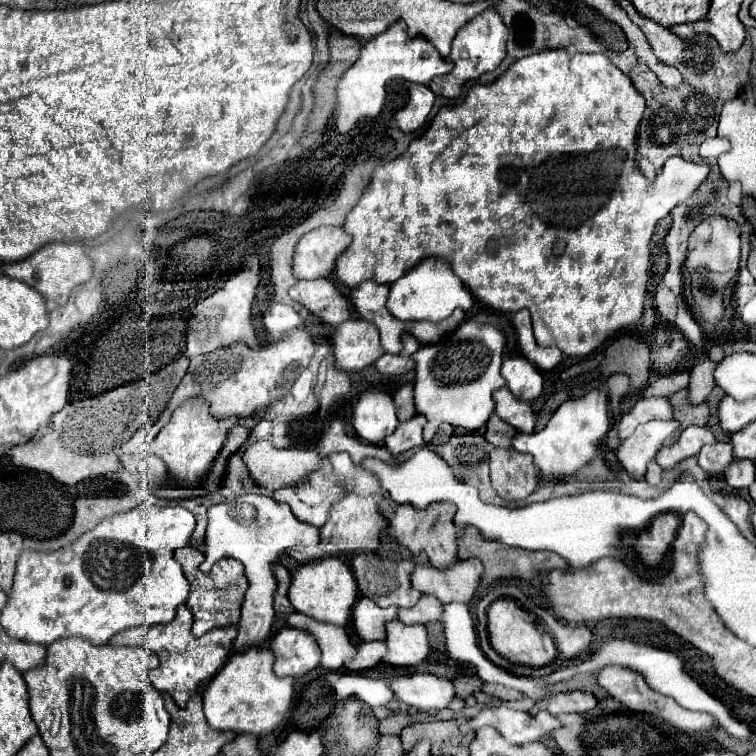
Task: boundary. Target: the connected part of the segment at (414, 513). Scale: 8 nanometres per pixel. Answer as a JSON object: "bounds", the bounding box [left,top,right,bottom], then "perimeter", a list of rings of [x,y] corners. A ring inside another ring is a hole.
{"bounds":[383,503,457,567],"perimeter":[[[397,503],[387,513],[389,525],[383,531],[383,535],[399,541],[413,555],[417,555],[419,551],[425,551],[429,555],[429,561],[435,567],[447,567],[449,561],[453,563],[457,559],[457,531],[453,525],[453,517],[455,517],[455,505],[451,505],[451,503],[435,503],[423,511],[411,509],[411,505],[399,505]]]}

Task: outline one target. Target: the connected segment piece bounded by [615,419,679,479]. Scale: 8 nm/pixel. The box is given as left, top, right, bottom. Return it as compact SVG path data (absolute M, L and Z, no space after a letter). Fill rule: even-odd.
M649 421L639 425L635 433L621 441L615 451L619 463L633 479L643 479L647 471L647 463L655 459L663 441L671 437L679 429L677 421Z

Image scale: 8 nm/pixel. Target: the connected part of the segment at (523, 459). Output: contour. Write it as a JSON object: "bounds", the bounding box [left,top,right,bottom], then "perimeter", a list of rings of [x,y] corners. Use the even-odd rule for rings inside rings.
{"bounds":[491,449,539,501],"perimeter":[[[491,449],[491,481],[499,497],[517,501],[529,497],[539,485],[539,471],[529,453],[511,449]]]}

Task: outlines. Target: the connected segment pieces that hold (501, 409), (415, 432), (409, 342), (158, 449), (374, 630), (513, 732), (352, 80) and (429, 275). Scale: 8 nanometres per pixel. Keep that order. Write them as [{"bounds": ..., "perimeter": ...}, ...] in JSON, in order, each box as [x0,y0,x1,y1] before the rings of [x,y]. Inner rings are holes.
[{"bounds":[493,387,535,433],"perimeter":[[[507,387],[495,389],[493,399],[497,403],[495,411],[503,421],[513,425],[521,433],[533,433],[535,413],[527,401],[519,401],[513,393],[509,393]]]},{"bounds":[385,415,425,455],"perimeter":[[[415,415],[411,417],[411,421],[405,421],[401,423],[395,433],[391,433],[391,437],[385,439],[385,447],[389,447],[389,451],[393,455],[399,455],[403,451],[409,451],[413,447],[423,447],[425,441],[423,441],[423,425],[425,425],[425,417],[423,415]]]},{"bounds":[401,333,419,357],"perimeter":[[[405,333],[405,335],[401,337],[401,343],[403,343],[403,351],[401,351],[401,355],[403,355],[403,357],[411,357],[411,355],[419,349],[417,339],[415,339],[413,335],[409,335],[409,333]]]},{"bounds":[149,397,227,481],"perimeter":[[[193,397],[175,409],[171,421],[149,443],[149,451],[165,461],[167,471],[171,475],[189,481],[191,477],[205,475],[211,469],[211,463],[221,451],[225,439],[227,439],[227,429],[221,427],[221,421],[209,413],[207,401],[203,401],[203,397]]]},{"bounds":[353,597,397,641],"perimeter":[[[361,597],[353,607],[353,627],[363,641],[385,641],[385,623],[397,619],[397,607],[379,607]]]},{"bounds":[465,707,561,745],"perimeter":[[[487,707],[475,717],[467,719],[465,729],[479,729],[483,725],[495,727],[507,741],[513,745],[525,745],[539,741],[543,735],[549,735],[553,729],[561,727],[559,719],[547,711],[539,711],[535,717],[525,711],[515,711],[509,707]]]},{"bounds":[335,21,451,133],"perimeter":[[[403,21],[393,23],[387,31],[361,45],[359,59],[343,73],[337,85],[337,107],[335,107],[335,131],[349,133],[361,119],[375,119],[385,103],[385,85],[391,79],[405,79],[413,83],[429,83],[437,75],[451,71],[447,59],[423,37],[407,37]]]},{"bounds":[387,259,473,321],"perimeter":[[[427,259],[415,265],[399,281],[393,281],[389,287],[387,309],[393,317],[401,321],[443,321],[457,307],[467,311],[473,305],[473,297],[463,285],[463,281],[453,273],[451,265],[443,259]]]}]

